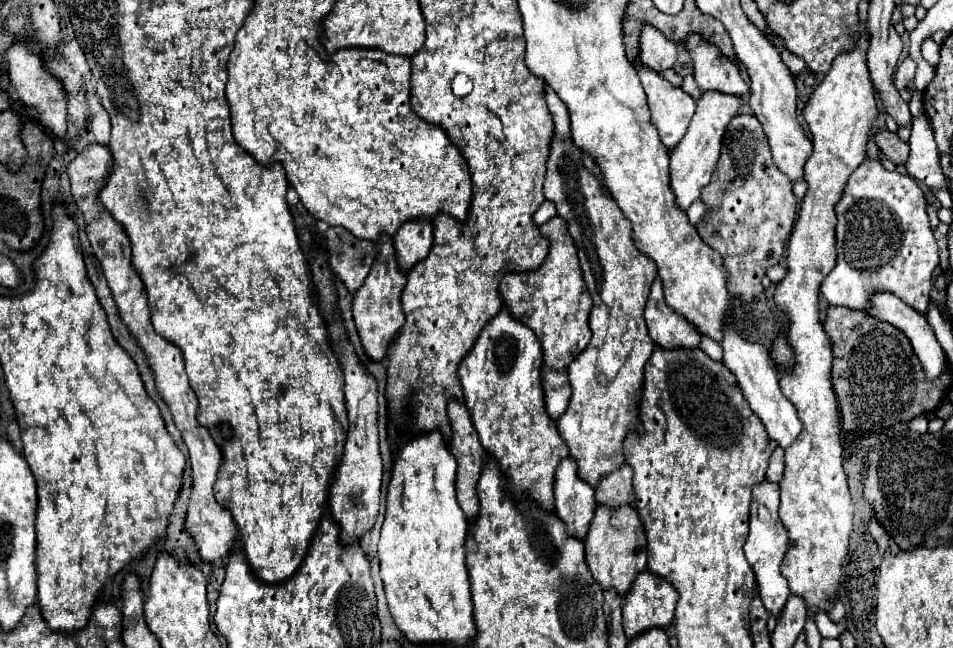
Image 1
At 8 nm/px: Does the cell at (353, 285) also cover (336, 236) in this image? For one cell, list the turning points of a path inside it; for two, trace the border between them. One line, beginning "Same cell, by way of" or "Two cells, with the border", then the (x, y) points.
Same cell, by way of (349, 259)

